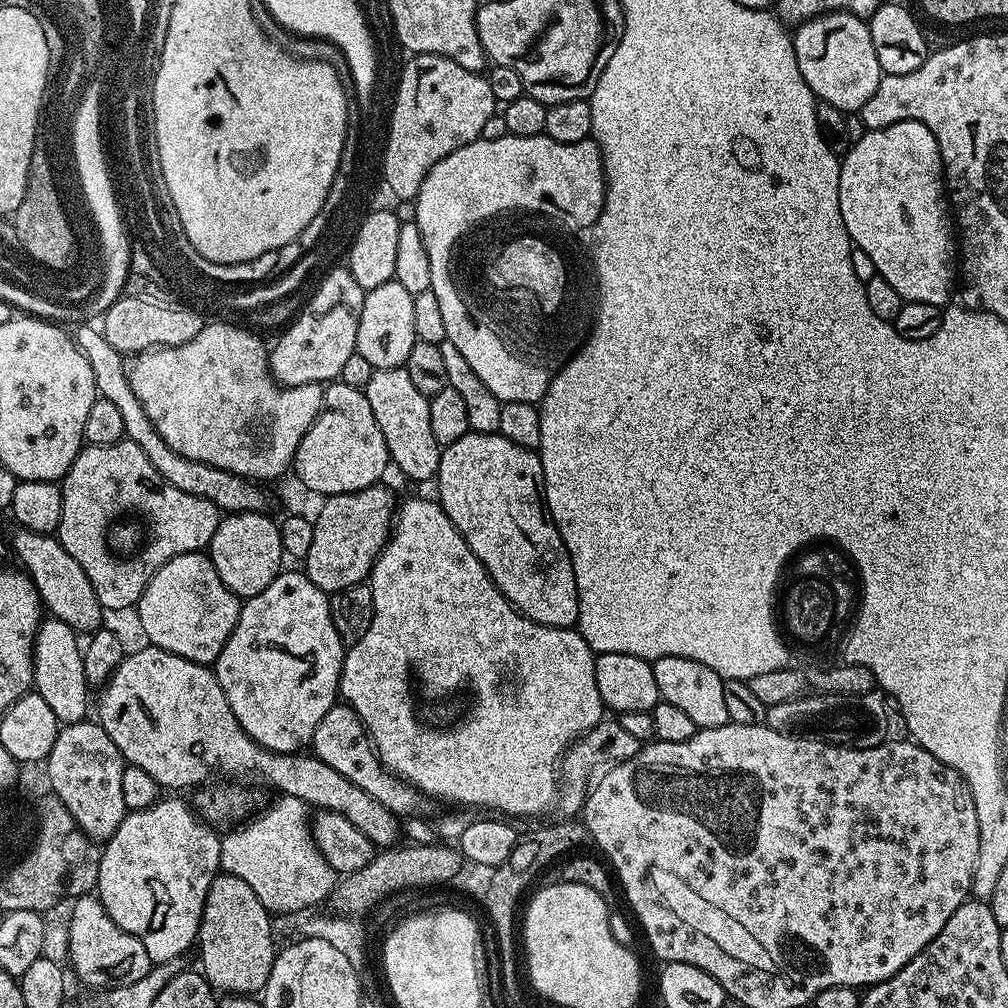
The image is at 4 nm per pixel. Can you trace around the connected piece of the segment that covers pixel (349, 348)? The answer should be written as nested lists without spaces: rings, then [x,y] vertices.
[[[332,267],[325,271],[324,281],[309,295],[308,303],[300,311],[300,315],[279,333],[280,341],[270,348],[270,363],[272,377],[285,388],[302,386],[303,384],[319,384],[332,382],[339,377],[342,365],[350,359],[350,354],[356,352],[356,339],[358,338],[358,318],[362,314],[365,288],[358,286],[354,274],[348,267],[335,272]]]

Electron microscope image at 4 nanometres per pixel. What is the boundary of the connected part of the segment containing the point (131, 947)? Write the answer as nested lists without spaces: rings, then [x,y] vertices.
[[[92,894],[81,896],[72,906],[72,917],[68,920],[69,961],[67,960],[67,963],[70,968],[70,963],[72,963],[78,979],[93,984],[94,987],[100,988],[99,990],[107,990],[118,984],[129,984],[138,982],[138,978],[146,978],[146,974],[153,965],[150,954],[146,954],[146,946],[142,946],[142,942],[138,942],[138,938],[134,938],[134,934],[126,934],[126,930],[122,930],[122,926],[118,926],[114,922],[114,918],[110,918],[110,914],[106,914],[99,898]]]

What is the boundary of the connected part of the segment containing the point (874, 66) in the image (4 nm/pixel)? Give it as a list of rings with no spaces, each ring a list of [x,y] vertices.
[[[828,12],[805,20],[792,36],[798,70],[806,78],[806,86],[816,95],[817,101],[838,106],[846,114],[856,114],[878,90],[881,78],[878,54],[874,54],[874,41],[870,39],[867,19],[849,12]]]

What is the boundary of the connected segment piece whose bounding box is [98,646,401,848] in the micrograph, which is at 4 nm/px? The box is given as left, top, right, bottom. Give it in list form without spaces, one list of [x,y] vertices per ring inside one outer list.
[[[143,646],[137,652],[129,651],[125,655],[124,660],[113,671],[106,684],[99,689],[100,692],[100,717],[98,723],[104,728],[106,734],[110,736],[110,741],[114,742],[118,750],[124,756],[128,764],[138,766],[142,770],[146,770],[146,774],[150,774],[150,778],[154,778],[160,784],[161,789],[168,788],[192,788],[207,785],[208,780],[212,780],[215,776],[225,776],[228,782],[240,782],[236,780],[249,780],[252,784],[265,784],[268,788],[273,788],[276,794],[280,796],[293,796],[298,798],[304,804],[311,806],[316,810],[333,812],[341,815],[342,818],[349,819],[370,840],[375,847],[385,848],[393,847],[399,840],[401,821],[399,817],[392,811],[386,810],[384,806],[374,798],[370,798],[370,794],[366,794],[366,790],[358,790],[358,786],[354,786],[354,782],[350,782],[350,778],[342,778],[342,774],[338,774],[338,770],[326,766],[326,762],[322,762],[315,754],[285,754],[283,752],[271,752],[269,748],[261,748],[258,742],[254,742],[242,730],[242,726],[238,722],[238,718],[234,718],[234,710],[230,710],[230,702],[226,702],[226,694],[222,690],[222,686],[218,682],[215,671],[211,667],[203,664],[195,664],[186,658],[182,658],[178,654],[170,654],[161,648],[151,646]]]

